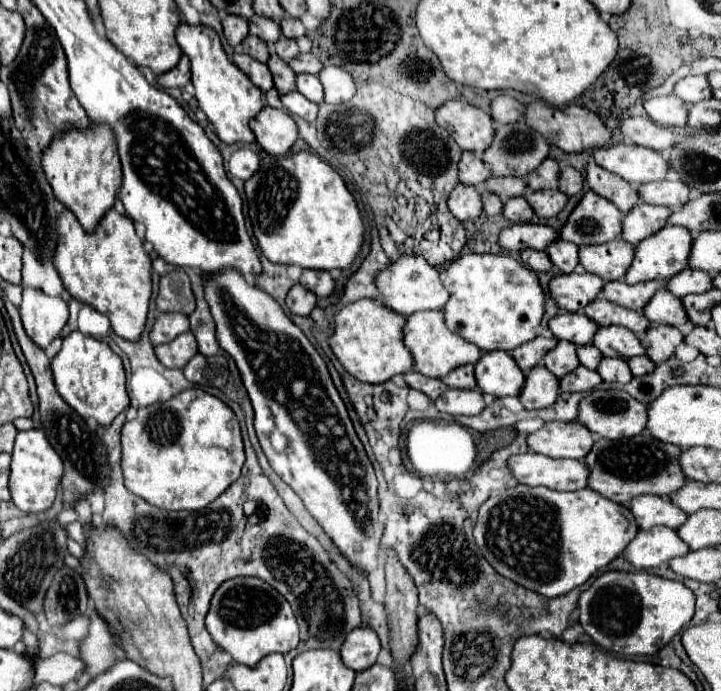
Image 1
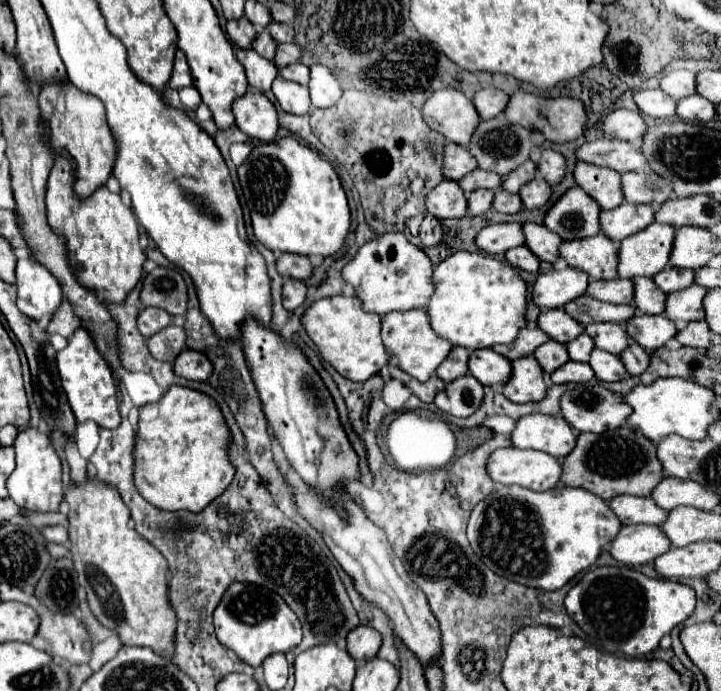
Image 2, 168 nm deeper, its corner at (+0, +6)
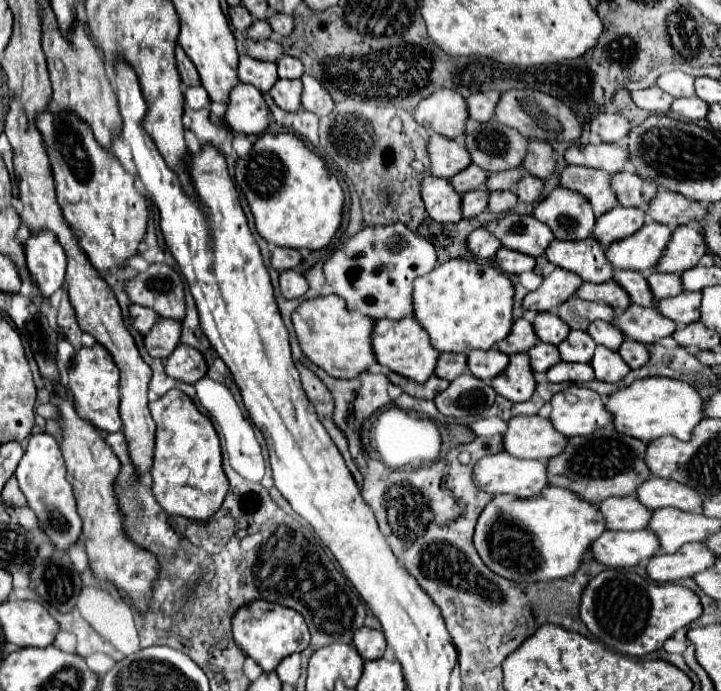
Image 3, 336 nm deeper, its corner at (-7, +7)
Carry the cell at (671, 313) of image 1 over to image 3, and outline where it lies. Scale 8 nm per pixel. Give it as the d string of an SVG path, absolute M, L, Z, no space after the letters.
M616 270L614 272L614 280L618 284L622 284L622 288L630 294L630 300L638 306L656 306L656 300L652 296L652 292L648 290L650 286L646 284L646 278L640 272L634 270Z

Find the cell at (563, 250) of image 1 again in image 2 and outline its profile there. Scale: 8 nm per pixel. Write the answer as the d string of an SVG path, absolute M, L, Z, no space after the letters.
M523 223L521 231L525 237L525 245L541 261L553 263L559 259L559 253L557 253L559 243L561 243L559 235L551 233L545 225L537 225L537 223Z

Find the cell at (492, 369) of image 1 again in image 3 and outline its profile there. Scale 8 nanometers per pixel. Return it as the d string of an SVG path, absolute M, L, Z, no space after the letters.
M490 348L486 352L482 352L482 350L468 352L468 370L482 380L492 380L494 376L502 374L502 370L506 370L508 362L510 362L510 358L496 348Z

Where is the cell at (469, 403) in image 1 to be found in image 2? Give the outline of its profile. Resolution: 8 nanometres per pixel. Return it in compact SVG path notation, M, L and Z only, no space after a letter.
M463 375L451 381L441 393L435 397L435 405L441 413L449 413L453 417L469 417L473 415L483 401L483 385L473 375Z

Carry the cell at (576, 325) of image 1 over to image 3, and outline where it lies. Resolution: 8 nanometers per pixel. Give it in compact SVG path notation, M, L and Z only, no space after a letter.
M552 312L538 314L534 322L534 330L542 342L556 344L556 346L570 334L570 326L562 318L558 318L558 314Z

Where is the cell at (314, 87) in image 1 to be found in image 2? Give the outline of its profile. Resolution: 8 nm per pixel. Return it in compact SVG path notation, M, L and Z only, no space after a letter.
M291 63L287 67L279 69L279 75L287 81L295 81L301 85L307 85L307 67L303 63Z

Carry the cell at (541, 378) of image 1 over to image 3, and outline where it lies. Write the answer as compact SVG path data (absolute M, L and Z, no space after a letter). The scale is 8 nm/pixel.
M526 352L510 356L508 368L492 380L492 388L500 396L504 396L512 402L530 400L530 396L534 394L534 388L536 388L534 372L530 368L530 356Z

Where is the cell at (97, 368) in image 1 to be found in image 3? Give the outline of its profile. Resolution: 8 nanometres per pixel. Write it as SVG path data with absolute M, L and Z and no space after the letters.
M102 344L94 346L82 346L68 368L68 388L72 392L76 412L94 424L98 430L106 432L118 432L122 430L122 420L118 414L118 402L120 402L120 392L118 392L118 368L108 354L108 350Z

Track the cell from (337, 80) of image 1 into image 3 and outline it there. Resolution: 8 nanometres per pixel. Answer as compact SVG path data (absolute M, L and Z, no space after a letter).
M304 74L300 80L304 82L302 106L318 116L328 116L334 110L334 100L330 100L330 94L326 92L326 88L322 88L322 84L314 80L314 76Z

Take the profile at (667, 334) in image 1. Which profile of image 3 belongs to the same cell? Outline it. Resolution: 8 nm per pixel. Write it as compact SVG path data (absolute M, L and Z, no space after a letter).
M636 304L620 312L614 320L614 326L620 328L626 338L646 346L654 344L660 338L672 336L676 330L676 322L662 316L656 308L642 308Z

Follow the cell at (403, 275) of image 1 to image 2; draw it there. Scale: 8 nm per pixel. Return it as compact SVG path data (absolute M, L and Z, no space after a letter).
M399 231L385 233L365 243L357 255L343 267L341 277L355 289L355 297L361 301L363 311L387 315L391 311L409 311L427 307L427 297L431 295L433 265L431 259L407 241Z

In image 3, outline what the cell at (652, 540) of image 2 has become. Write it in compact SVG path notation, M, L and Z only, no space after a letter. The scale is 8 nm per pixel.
M606 530L590 548L592 556L600 564L608 564L610 568L632 568L638 562L650 560L658 554L658 540L654 540L652 532L636 530L636 532L610 532Z

